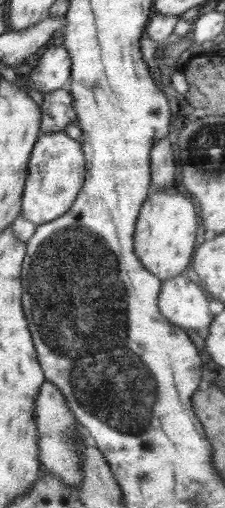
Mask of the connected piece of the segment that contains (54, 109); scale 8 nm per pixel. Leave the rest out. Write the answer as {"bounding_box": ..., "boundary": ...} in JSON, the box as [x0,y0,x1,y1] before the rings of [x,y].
{"bounding_box":[40,87,78,134],"boundary":[[[67,87],[45,94],[41,105],[41,112],[44,113],[40,119],[41,134],[65,132],[69,123],[78,125],[75,106],[76,97],[73,97]]]}

